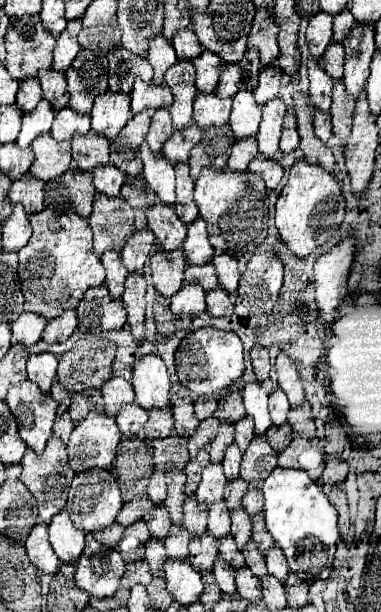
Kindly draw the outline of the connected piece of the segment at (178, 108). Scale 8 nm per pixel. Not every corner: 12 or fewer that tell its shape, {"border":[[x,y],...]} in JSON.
{"border":[[176,62],[164,78],[174,94],[174,130],[192,118],[194,66]]}

